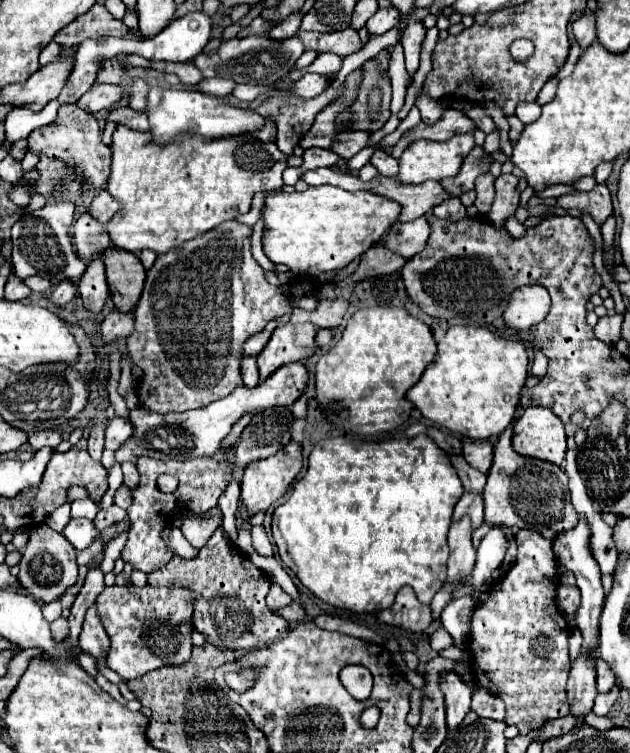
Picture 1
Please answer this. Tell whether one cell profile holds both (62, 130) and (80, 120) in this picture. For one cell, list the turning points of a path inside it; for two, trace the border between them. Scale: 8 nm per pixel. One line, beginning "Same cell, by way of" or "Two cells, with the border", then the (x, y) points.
Same cell, by way of (63, 131)

